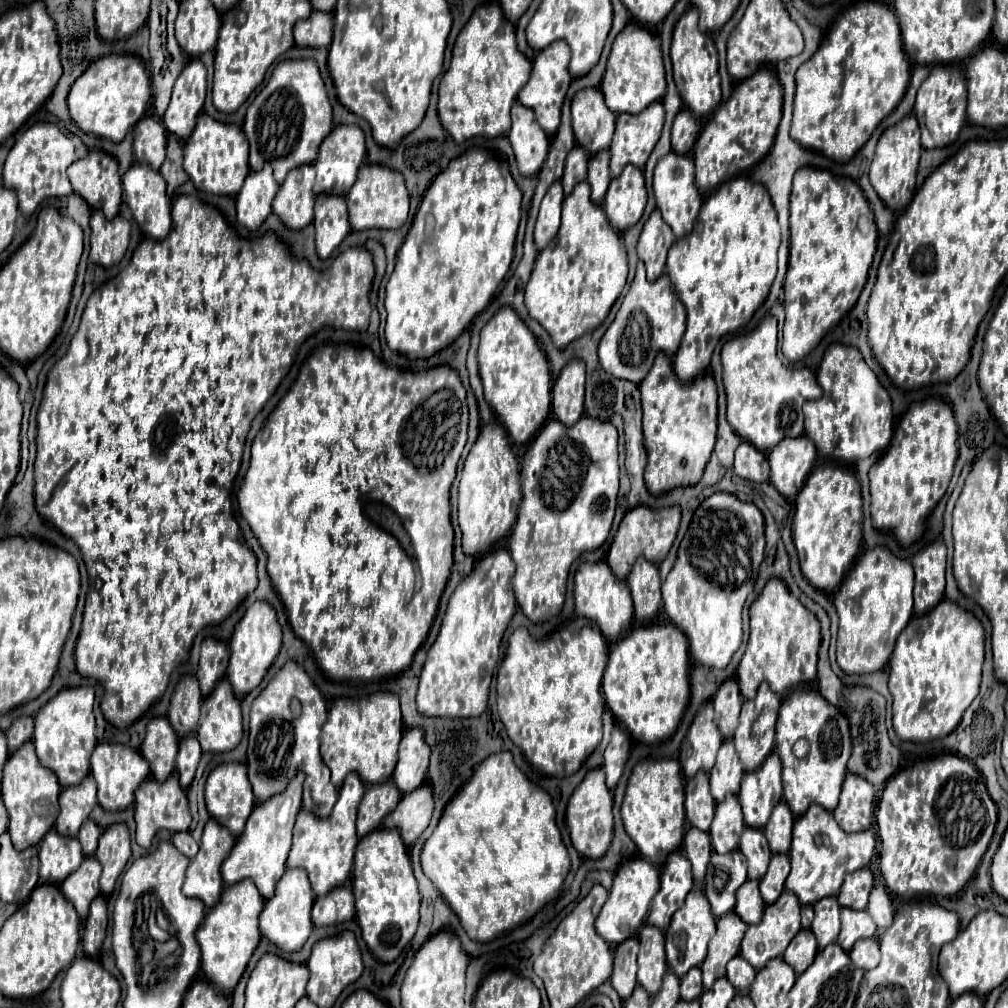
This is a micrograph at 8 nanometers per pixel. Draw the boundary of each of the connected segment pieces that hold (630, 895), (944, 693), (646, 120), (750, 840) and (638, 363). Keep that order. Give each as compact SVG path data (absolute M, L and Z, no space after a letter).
M631 858L631 860L623 862L619 866L619 870L615 872L613 888L595 922L599 936L605 938L605 942L609 942L613 946L621 944L627 938L637 936L637 930L643 926L651 900L655 898L657 892L659 892L659 870L651 862L647 862L645 858Z
M943 598L923 616L913 616L907 628L901 632L895 644L895 652L889 660L889 692L893 696L893 726L901 740L927 742L951 734L961 720L961 714L977 696L981 684L983 666L983 624L973 612L961 608L957 602Z
M657 100L641 114L617 114L615 136L609 148L611 176L617 178L627 164L643 168L663 128L663 104Z
M747 826L745 832L741 834L741 844L739 850L747 856L747 872L751 880L761 880L767 872L767 864L771 858L771 850L767 844L767 838L763 830Z
M643 262L637 264L635 280L615 316L611 326L599 344L599 362L603 370L615 378L625 378L631 382L641 382L653 366L659 352L675 354L685 332L685 306L677 298L669 278L661 274L655 282L645 278Z

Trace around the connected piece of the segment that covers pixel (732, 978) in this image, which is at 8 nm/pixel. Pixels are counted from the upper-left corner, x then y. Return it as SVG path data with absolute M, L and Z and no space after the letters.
M733 956L727 964L727 980L739 990L739 992L745 992L751 984L753 984L753 978L755 978L755 968L741 956Z

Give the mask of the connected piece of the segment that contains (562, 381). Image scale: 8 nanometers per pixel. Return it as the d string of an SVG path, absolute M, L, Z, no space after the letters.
M581 358L569 360L553 384L553 414L565 426L573 426L583 416L585 392L585 362Z

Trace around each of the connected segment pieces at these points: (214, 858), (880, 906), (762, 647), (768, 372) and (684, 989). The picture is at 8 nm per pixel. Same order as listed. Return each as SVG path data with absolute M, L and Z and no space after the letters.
M211 818L203 830L199 852L191 858L187 876L183 882L183 894L191 898L199 898L205 906L213 906L223 890L223 880L219 874L219 866L233 848L235 836Z
M875 886L871 890L869 896L869 904L867 904L867 912L871 914L873 922L877 924L877 928L885 930L891 922L893 922L893 904L891 904L891 896L883 886Z
M769 578L765 588L761 590L761 594L757 596L757 600L751 604L749 608L749 616L751 616L751 636L749 636L749 644L747 650L739 662L737 668L737 678L739 678L739 686L741 686L741 694L745 698L753 698L757 694L757 688L761 682L767 682L769 688L777 694L787 694L789 690L813 682L815 674L817 674L817 652L819 652L819 642L821 642L821 634L819 634L819 622L817 618L789 592L789 588L785 586L785 582L781 578Z
M767 316L753 332L725 342L721 350L721 360L723 360L723 384L727 392L727 422L743 440L751 442L761 452L769 452L783 438L797 438L803 434L801 406L805 400L821 398L821 386L817 384L817 378L809 368L789 370L777 358L777 318Z
M695 966L681 978L681 1000L695 1000L703 994L701 970Z

